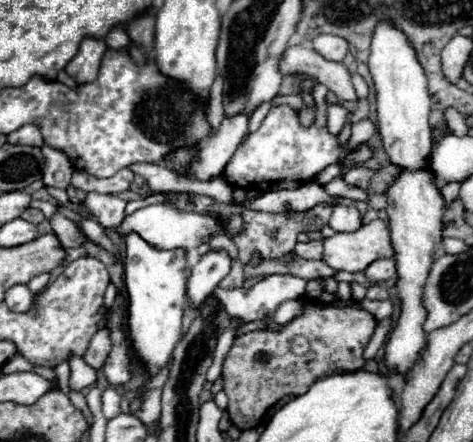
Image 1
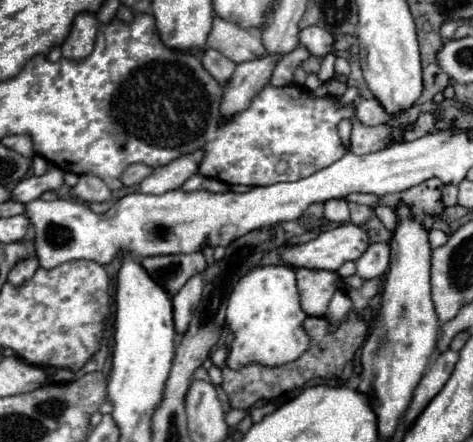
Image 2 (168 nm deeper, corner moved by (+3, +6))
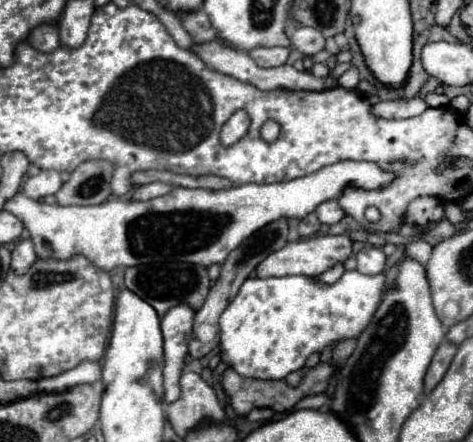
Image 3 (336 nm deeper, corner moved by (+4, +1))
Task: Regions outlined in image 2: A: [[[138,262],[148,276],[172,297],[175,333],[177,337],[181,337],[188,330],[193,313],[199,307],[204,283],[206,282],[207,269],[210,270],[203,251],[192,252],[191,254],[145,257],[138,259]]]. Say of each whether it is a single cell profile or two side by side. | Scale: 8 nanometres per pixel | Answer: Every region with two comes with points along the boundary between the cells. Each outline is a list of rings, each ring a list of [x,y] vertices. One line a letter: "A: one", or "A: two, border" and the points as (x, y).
A: two, border (205, 274), (197, 273), (193, 275), (172, 297)

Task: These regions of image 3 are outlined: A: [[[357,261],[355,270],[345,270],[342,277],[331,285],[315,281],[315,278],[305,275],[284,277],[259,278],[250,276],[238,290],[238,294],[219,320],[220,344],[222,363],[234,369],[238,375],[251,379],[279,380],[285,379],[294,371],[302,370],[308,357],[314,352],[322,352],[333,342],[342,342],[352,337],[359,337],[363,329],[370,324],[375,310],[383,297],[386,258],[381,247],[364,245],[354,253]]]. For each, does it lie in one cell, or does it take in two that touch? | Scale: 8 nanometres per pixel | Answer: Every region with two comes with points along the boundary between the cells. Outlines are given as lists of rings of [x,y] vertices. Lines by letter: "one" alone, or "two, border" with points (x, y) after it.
A: two, border (355, 270), (371, 275), (382, 273)

